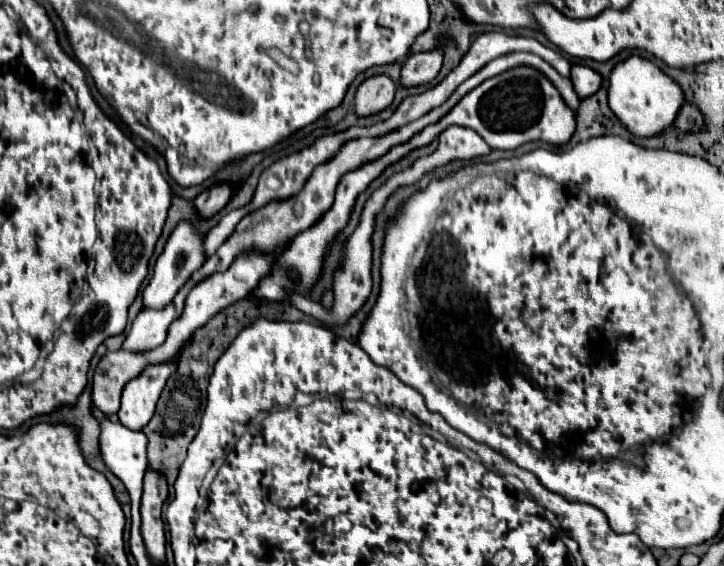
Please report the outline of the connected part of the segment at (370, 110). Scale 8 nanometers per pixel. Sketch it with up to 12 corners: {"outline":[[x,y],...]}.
{"outline":[[388,74],[366,78],[356,90],[356,112],[368,116],[394,100]]}

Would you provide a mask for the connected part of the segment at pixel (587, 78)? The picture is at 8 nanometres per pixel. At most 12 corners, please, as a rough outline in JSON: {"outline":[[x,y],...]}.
{"outline":[[580,64],[570,76],[580,98],[592,96],[604,82],[596,70]]}

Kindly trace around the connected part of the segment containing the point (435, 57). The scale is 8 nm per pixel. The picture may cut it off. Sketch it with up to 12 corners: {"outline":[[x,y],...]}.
{"outline":[[440,50],[410,54],[402,84],[420,86],[436,78]]}

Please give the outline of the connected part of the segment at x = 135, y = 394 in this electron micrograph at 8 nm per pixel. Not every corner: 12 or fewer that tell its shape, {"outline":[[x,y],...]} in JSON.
{"outline":[[176,362],[148,366],[126,384],[122,426],[142,430]]}

